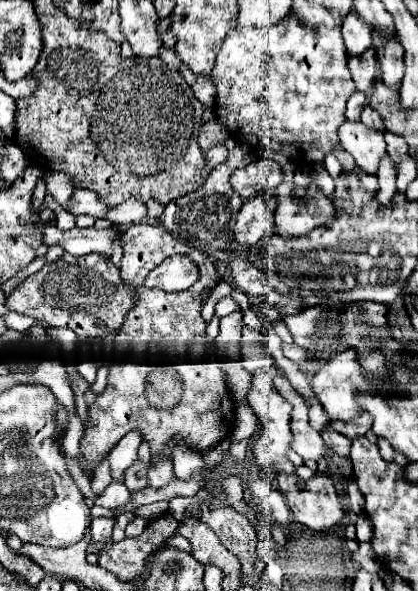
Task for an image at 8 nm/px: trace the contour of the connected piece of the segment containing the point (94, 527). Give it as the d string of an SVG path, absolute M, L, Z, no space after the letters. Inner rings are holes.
M93 519L91 523L91 533L93 533L93 543L101 543L101 541L109 541L111 533L115 527L115 519Z

